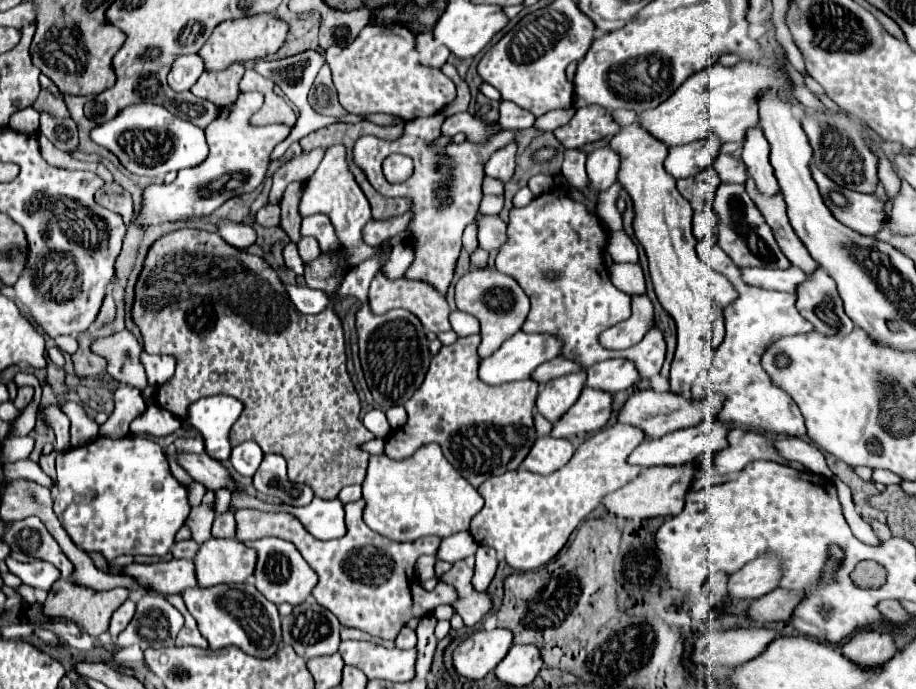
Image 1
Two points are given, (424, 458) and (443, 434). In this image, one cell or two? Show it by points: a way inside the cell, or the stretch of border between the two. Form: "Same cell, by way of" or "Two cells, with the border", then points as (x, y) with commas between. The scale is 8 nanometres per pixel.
Two cells, with the border (384, 454), (392, 458), (392, 460), (406, 460), (406, 458), (411, 458), (426, 444), (439, 444), (446, 460), (453, 464), (455, 469), (472, 486)

